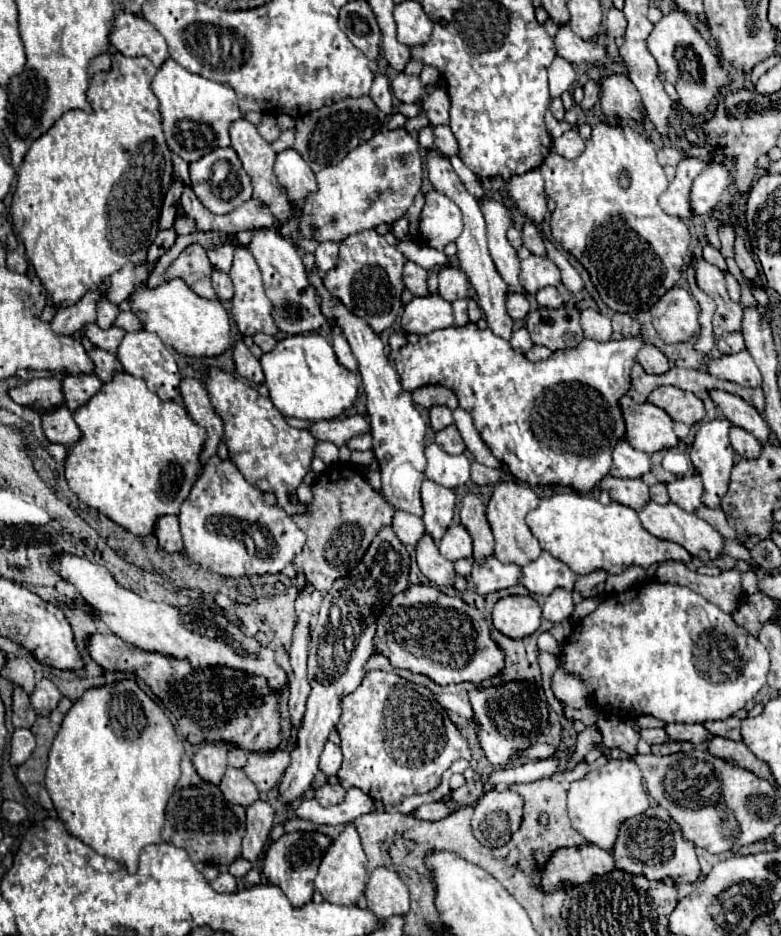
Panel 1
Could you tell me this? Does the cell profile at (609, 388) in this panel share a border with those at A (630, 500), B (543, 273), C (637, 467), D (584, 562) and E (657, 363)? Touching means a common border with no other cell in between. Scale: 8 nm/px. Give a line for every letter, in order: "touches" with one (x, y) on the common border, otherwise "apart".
A: touches (601, 478)
B: apart
C: touches (611, 455)
D: touches (577, 491)
E: touches (639, 350)

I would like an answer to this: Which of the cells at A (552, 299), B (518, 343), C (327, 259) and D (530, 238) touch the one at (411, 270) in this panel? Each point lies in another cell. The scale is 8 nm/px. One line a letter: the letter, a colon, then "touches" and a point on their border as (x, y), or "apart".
A: apart
B: apart
C: apart
D: apart

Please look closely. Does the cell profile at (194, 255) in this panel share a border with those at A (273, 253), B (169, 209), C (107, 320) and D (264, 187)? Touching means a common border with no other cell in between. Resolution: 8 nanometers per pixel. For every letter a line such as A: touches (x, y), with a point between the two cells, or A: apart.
A: apart
B: apart
C: apart
D: apart

